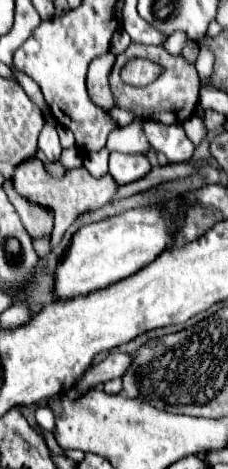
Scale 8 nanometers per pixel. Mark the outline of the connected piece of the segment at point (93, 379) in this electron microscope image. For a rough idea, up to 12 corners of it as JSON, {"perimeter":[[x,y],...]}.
{"perimeter":[[110,353],[76,383],[88,391],[96,383],[122,377],[132,353]]}

